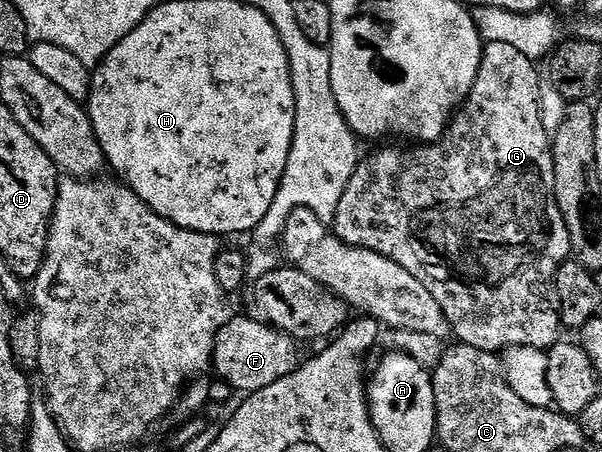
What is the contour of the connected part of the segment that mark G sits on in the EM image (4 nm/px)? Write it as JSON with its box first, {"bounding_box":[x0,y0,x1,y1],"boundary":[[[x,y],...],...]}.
{"bounding_box":[331,43,573,352],"boundary":[[[488,43],[481,51],[481,63],[475,76],[473,91],[452,115],[449,128],[441,139],[428,144],[410,145],[410,150],[389,146],[386,150],[375,151],[370,158],[362,157],[343,192],[343,198],[339,200],[331,223],[333,233],[348,246],[358,246],[379,256],[387,256],[395,260],[395,264],[407,268],[407,272],[411,272],[411,276],[415,276],[415,280],[419,280],[423,288],[427,288],[431,296],[435,296],[435,300],[439,300],[439,308],[443,308],[447,316],[452,337],[462,346],[480,350],[504,352],[513,346],[526,346],[548,351],[563,334],[561,316],[551,297],[551,287],[557,277],[557,267],[570,261],[573,245],[559,204],[555,200],[553,147],[550,136],[543,130],[540,116],[540,92],[543,82],[542,79],[537,79],[537,70],[533,66],[536,66],[534,59],[523,56],[523,52],[518,52],[516,48],[507,44]]]}

